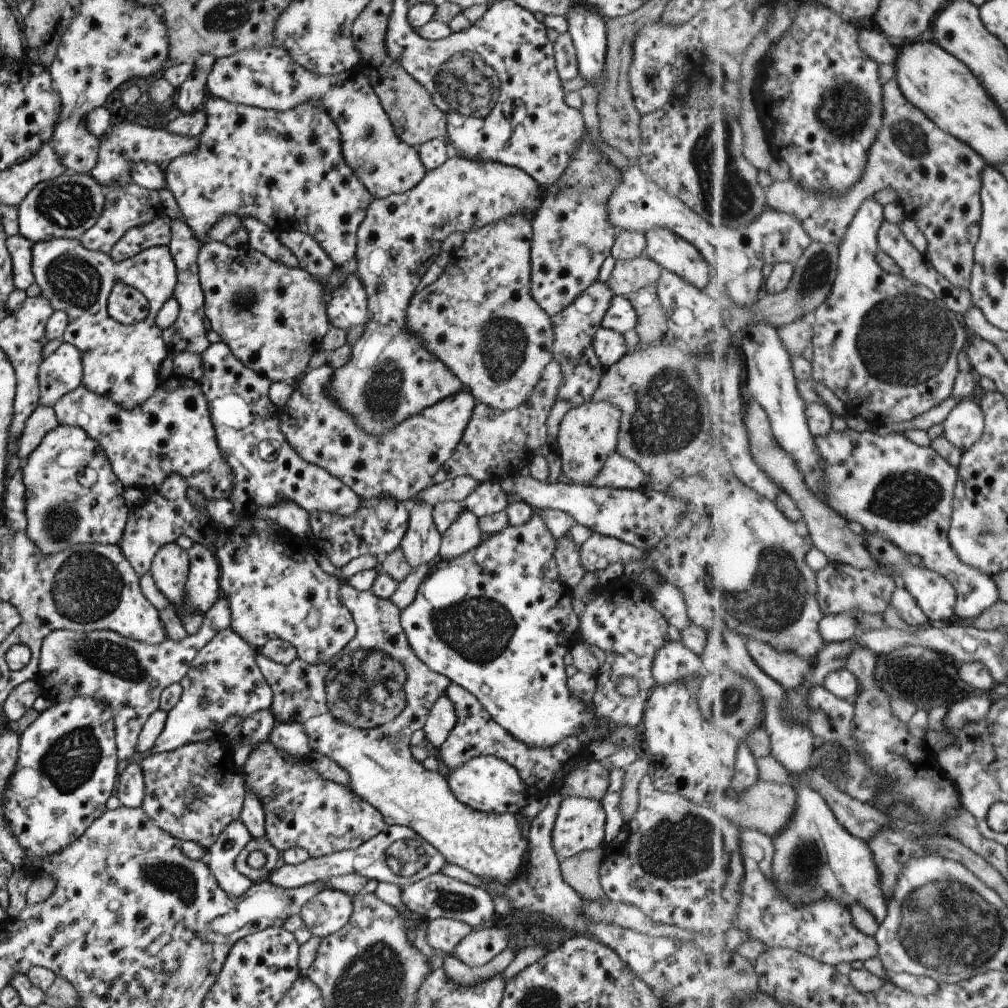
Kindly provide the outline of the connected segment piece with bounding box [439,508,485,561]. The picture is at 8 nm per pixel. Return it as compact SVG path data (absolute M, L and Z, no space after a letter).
M464 510L453 520L450 528L441 534L439 554L444 560L462 556L468 550L475 549L484 539L479 518L470 510Z

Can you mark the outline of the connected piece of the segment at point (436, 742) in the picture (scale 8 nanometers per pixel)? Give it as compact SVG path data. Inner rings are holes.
M444 694L433 704L422 728L428 742L436 748L442 746L454 728L456 721L457 714L454 705Z

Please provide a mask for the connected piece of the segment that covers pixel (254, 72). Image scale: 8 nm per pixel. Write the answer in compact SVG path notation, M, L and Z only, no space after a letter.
M266 47L260 50L243 50L229 57L220 57L214 61L207 76L208 95L223 98L228 102L272 109L278 112L296 108L298 105L310 105L314 100L321 103L323 109L336 122L342 134L342 154L344 162L355 172L360 182L370 191L374 199L383 199L413 189L427 173L417 148L407 145L393 129L393 124L380 104L378 95L372 88L370 79L356 71L338 74L319 75L301 67L282 47Z

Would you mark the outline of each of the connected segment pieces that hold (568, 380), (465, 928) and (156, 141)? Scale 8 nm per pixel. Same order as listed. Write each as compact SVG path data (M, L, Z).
M597 280L591 284L576 300L562 312L551 318L553 326L553 359L561 364L563 382L557 392L557 400L570 401L575 406L590 402L599 385L605 367L593 349L593 338L610 306L612 289L606 282Z
M434 919L427 928L428 944L446 955L452 955L456 945L472 930L470 925L454 919Z
M127 121L114 124L99 137L98 158L89 175L105 191L115 187L123 187L132 182L131 171L136 163L144 161L163 167L177 156L194 150L198 144L197 138L175 135L164 129L153 129Z

